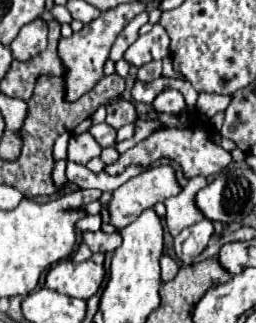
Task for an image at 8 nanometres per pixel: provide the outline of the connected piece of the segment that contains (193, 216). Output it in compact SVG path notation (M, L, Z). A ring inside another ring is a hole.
M204 176L190 178L190 182L182 188L182 192L178 196L172 196L164 202L166 204L166 226L172 236L178 236L184 228L188 228L204 218L200 214L200 210L194 206L194 196L206 184L208 184L208 180Z

